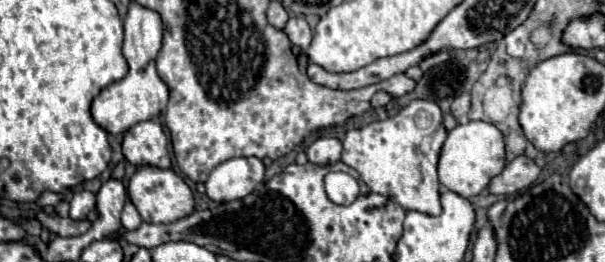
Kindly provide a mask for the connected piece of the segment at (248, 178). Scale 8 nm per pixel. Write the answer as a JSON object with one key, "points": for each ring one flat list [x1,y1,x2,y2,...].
{"points":[[240,157,228,159,220,163,206,181,206,195,212,201,226,203,234,199,242,199,254,191,256,185,262,183,264,165,256,157]]}

